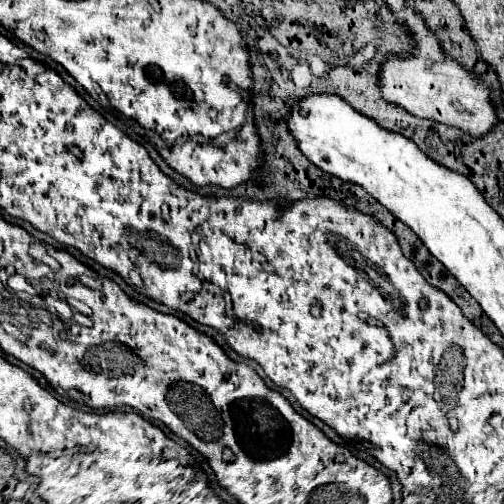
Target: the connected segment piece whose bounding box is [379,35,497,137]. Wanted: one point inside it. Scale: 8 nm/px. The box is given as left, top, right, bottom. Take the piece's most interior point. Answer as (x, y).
(429, 85)

